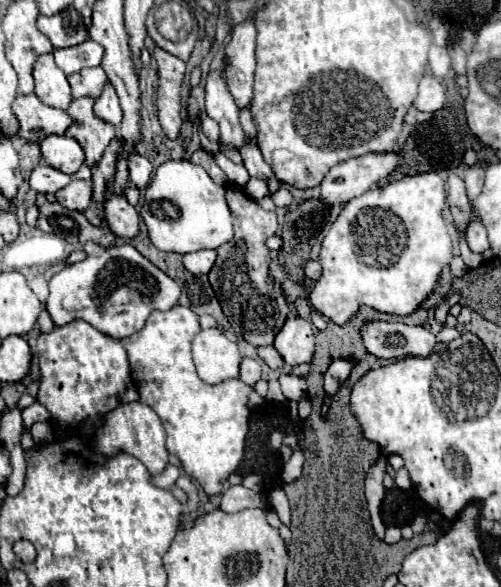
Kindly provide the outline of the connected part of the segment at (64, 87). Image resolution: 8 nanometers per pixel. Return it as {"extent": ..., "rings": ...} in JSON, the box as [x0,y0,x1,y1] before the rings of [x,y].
{"extent":[34,53,72,109],"rings":[[[50,53],[36,61],[34,81],[36,81],[36,95],[42,103],[56,109],[68,109],[72,101],[70,85],[66,81],[66,73],[56,67],[54,57]]]}

